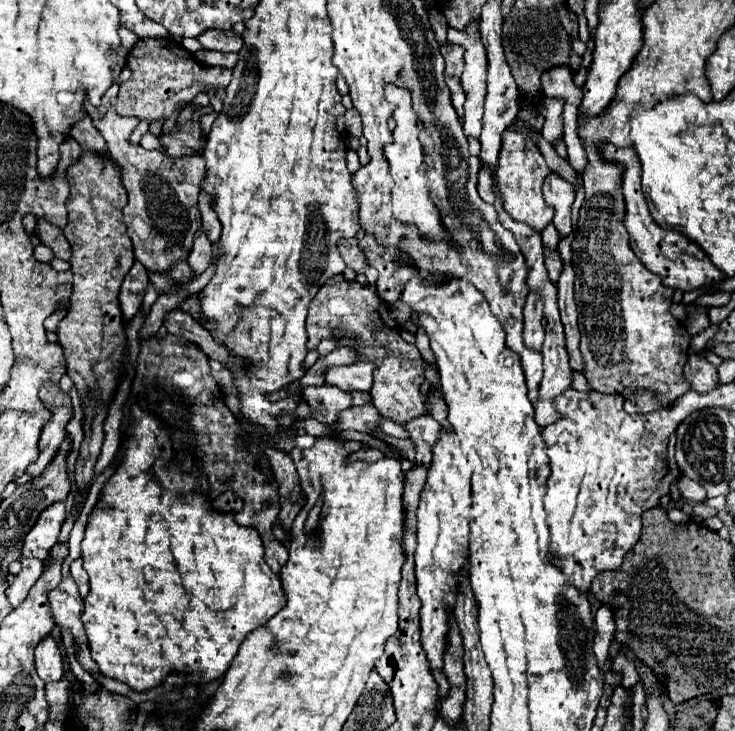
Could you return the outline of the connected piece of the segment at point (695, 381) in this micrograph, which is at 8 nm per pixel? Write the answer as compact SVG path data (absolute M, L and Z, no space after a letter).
M690 354L684 366L684 378L690 382L691 388L700 394L706 394L718 386L716 366L712 366L710 362L696 354Z

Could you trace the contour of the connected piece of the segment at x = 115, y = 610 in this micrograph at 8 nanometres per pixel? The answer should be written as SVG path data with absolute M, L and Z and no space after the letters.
M136 402L130 412L130 426L120 444L122 458L90 512L82 540L82 560L90 576L82 624L92 658L104 676L122 680L136 692L162 684L172 670L186 672L190 682L210 682L228 670L246 634L284 608L284 592L278 576L264 564L260 532L240 526L232 512L212 508L206 476L182 472L172 448L174 428Z

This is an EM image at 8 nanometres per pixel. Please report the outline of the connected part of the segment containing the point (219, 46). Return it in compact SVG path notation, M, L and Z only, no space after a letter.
M206 30L198 36L198 42L206 50L218 50L218 52L238 52L242 48L242 38L238 34L224 32L224 30Z

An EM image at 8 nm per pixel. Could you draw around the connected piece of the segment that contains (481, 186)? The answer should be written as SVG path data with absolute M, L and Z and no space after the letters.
M482 164L480 172L478 172L478 194L488 204L494 204L494 200L496 200L492 186L494 186L494 182L492 182L492 170L486 164Z

